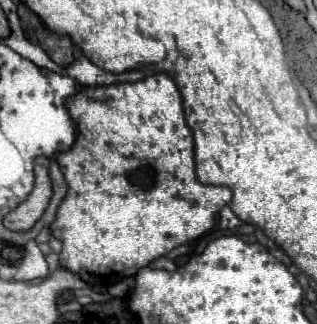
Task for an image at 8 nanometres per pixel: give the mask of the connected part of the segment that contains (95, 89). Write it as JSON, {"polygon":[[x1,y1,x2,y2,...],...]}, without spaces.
{"polygon":[[86,56,74,60,74,72,66,66,64,74,74,78,82,88,78,96,68,100,68,110,78,124,76,144,68,152,58,154,60,170,68,182,68,194,62,200,56,222,52,222,50,230,56,238,62,240,60,266,86,278,126,278,134,276,138,268,144,268,152,260,164,256,177,258,184,255,190,240,206,234,220,212,220,230,228,230,236,236,246,236,254,232,252,224,246,224,234,216,234,212,226,206,232,198,232,190,226,186,206,186,200,184,194,172,194,152,188,144,188,126,182,110,182,96,174,80,160,72,144,78,142,70,110,74,92,64]]}

